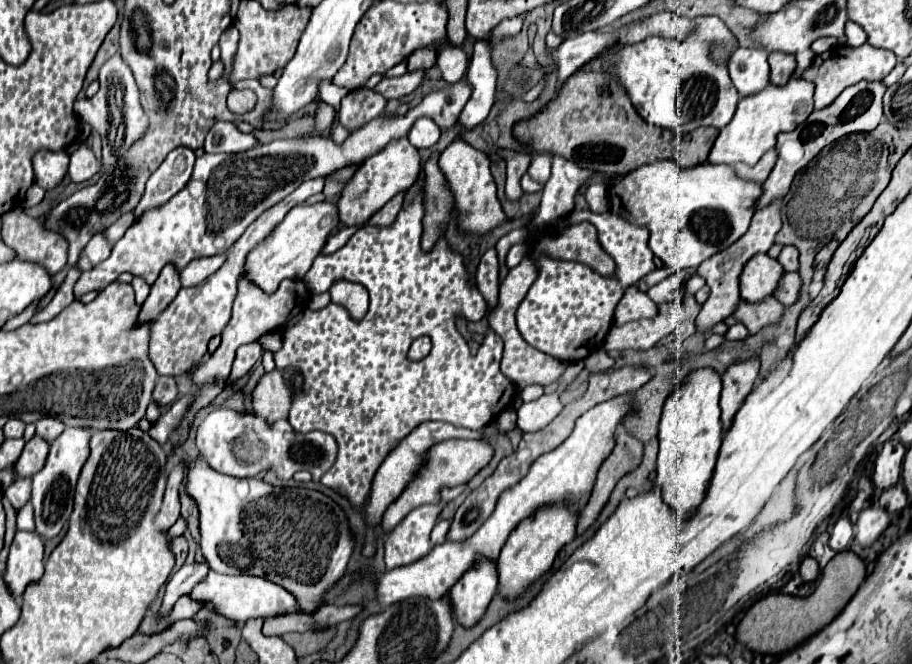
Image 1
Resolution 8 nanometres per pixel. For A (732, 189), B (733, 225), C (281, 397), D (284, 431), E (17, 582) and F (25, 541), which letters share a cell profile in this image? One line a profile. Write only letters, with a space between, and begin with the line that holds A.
A B
C
D
E F

